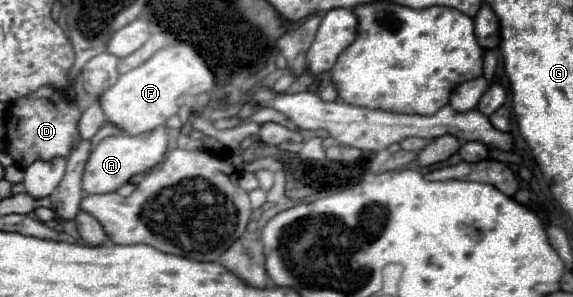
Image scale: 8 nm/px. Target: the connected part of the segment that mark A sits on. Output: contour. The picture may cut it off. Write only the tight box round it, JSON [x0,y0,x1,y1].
[83,126,169,194]

